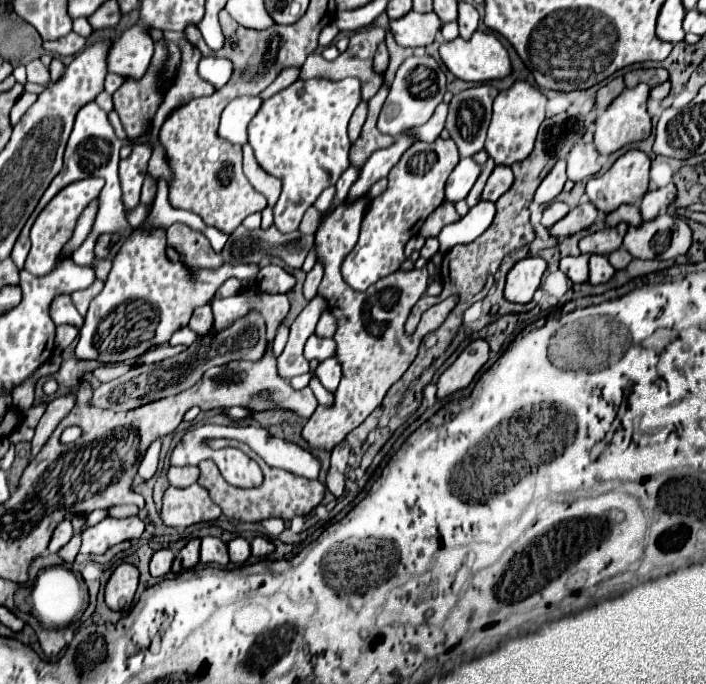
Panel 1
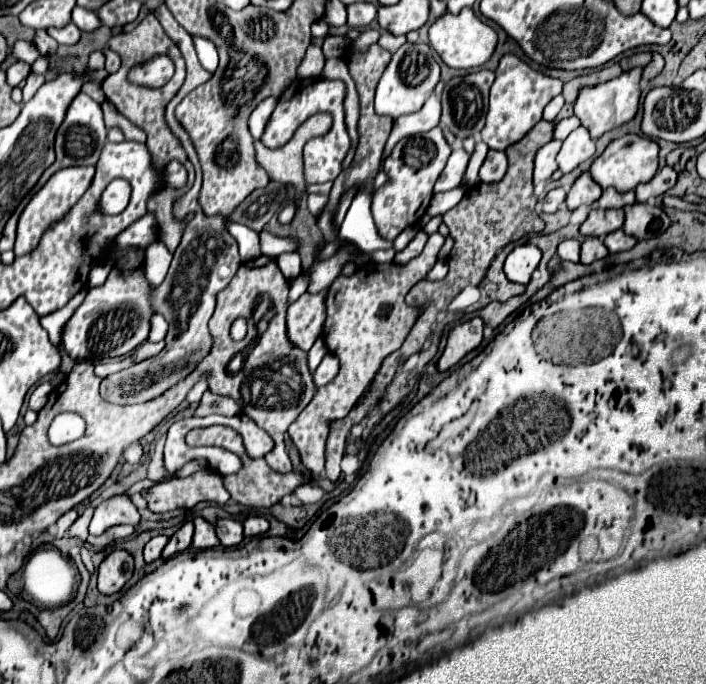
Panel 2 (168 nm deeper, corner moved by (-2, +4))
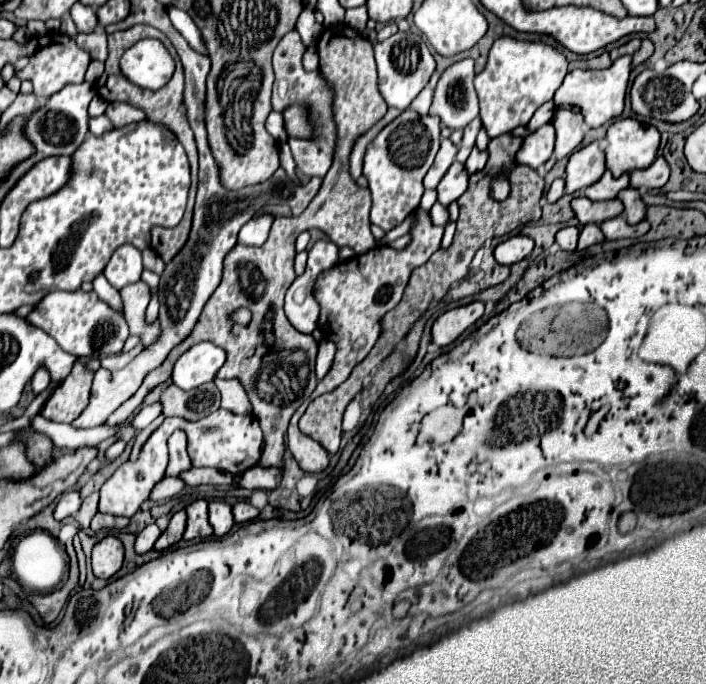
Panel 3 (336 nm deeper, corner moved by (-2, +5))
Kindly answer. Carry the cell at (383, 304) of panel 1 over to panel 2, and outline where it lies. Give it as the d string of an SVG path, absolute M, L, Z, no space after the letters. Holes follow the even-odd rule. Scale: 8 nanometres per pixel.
M436 232L429 237L423 253L415 259L411 259L409 263L405 265L397 265L397 263L365 263L359 267L359 271L355 271L353 275L349 277L337 277L333 281L333 285L329 287L329 295L327 295L327 321L323 325L323 335L325 335L325 345L331 353L335 353L341 361L341 369L337 373L337 377L327 383L325 387L319 387L315 397L311 399L311 403L299 413L299 417L291 423L289 427L289 437L293 441L293 445L297 447L299 455L301 455L301 461L303 465L309 469L311 477L317 479L323 475L323 465L325 465L325 437L329 433L329 421L333 419L341 419L345 417L345 413L349 413L349 409L363 397L367 385L373 381L375 373L377 373L377 367L381 367L381 361L397 351L401 347L401 341L403 337L407 337L409 329L413 327L413 321L419 317L419 309L415 307L409 307L405 303L405 295L407 291L421 279L425 279L425 275L429 273L429 269L435 265L437 261L437 253L443 245L445 237L439 232Z

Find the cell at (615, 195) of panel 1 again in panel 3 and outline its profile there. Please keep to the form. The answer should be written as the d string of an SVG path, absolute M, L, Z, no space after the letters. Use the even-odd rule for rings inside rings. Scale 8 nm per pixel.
M635 118L617 120L605 136L605 168L613 176L643 170L653 164L659 150L659 132L655 126L643 126Z

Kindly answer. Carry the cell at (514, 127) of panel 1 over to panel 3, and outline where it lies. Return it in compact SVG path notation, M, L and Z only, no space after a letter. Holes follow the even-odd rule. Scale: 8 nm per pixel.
M507 36L495 40L485 70L475 76L481 122L487 136L495 138L519 126L527 126L535 110L555 96L565 76L567 60L559 50L547 44L521 42Z

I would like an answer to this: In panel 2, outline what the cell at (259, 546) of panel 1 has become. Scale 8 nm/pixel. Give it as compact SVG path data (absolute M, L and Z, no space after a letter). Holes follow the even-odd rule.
M251 515L243 521L243 533L245 537L255 537L255 535L263 535L269 529L269 521L265 517L259 515Z

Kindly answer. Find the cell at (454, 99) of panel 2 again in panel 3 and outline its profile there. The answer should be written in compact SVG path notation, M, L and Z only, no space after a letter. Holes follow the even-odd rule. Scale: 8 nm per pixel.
M471 58L449 66L435 88L429 114L439 116L443 126L449 130L463 130L471 120L479 116L473 80L475 64Z

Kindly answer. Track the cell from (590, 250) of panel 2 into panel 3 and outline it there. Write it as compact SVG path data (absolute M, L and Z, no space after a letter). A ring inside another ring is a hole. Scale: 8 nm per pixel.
M587 224L587 226L581 228L577 250L583 252L583 250L587 250L589 246L593 246L593 244L601 244L601 242L605 242L605 236L603 236L603 232L599 230L599 226L597 226L597 224Z

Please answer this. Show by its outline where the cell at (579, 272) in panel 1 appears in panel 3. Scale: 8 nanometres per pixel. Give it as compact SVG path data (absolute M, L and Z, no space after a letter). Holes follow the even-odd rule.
M563 228L557 232L555 236L555 242L561 246L561 250L569 250L569 252L575 252L577 248L577 238L579 238L579 228Z

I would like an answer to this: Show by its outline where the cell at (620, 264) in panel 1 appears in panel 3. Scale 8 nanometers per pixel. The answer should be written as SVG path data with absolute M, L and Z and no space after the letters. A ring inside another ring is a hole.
M617 216L615 220L609 220L609 222L603 222L601 224L601 230L605 234L607 240L621 240L621 238L641 238L647 230L649 230L649 222L643 220L635 226L627 224L623 216Z

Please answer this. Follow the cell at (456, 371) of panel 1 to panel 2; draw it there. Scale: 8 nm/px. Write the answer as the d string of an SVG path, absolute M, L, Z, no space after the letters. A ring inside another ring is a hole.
M475 317L467 323L455 325L447 335L447 345L437 361L439 371L447 371L451 365L459 363L469 351L473 351L483 339L483 319Z

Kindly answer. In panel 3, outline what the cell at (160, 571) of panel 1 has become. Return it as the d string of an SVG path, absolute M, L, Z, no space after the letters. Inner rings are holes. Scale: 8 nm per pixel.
M149 524L143 532L137 534L137 540L135 540L135 552L137 554L145 554L149 550L153 550L153 544L157 542L157 538L161 536L161 530L157 524Z

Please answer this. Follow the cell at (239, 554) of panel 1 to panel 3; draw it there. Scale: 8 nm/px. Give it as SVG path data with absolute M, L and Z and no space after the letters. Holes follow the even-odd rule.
M209 502L209 522L211 522L217 538L227 536L231 532L231 528L235 526L231 506L227 502Z

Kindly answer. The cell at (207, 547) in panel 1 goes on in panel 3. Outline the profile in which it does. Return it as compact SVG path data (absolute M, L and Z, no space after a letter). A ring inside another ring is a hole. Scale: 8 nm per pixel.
M195 500L193 504L187 506L187 530L183 538L195 540L195 538L211 538L211 536L213 536L213 528L207 518L207 502Z

